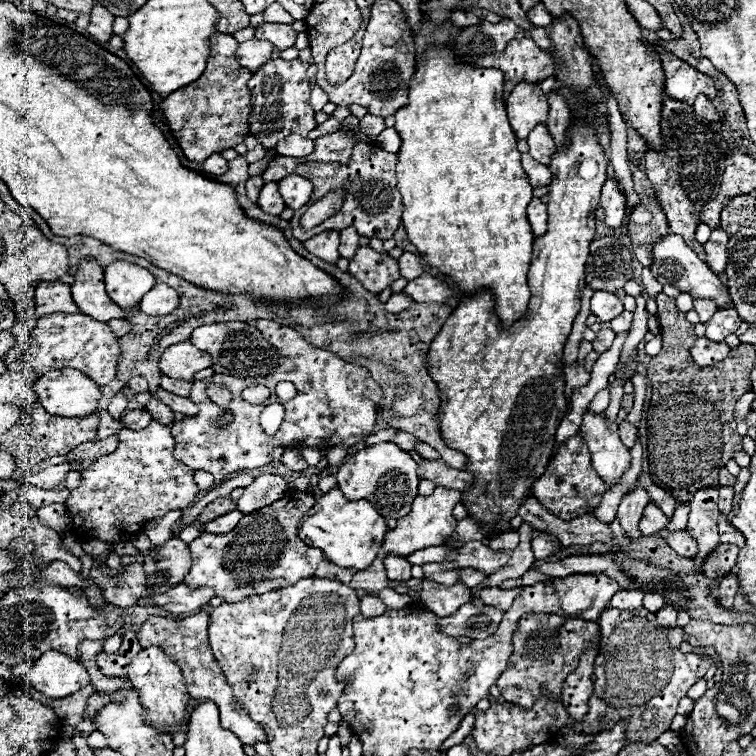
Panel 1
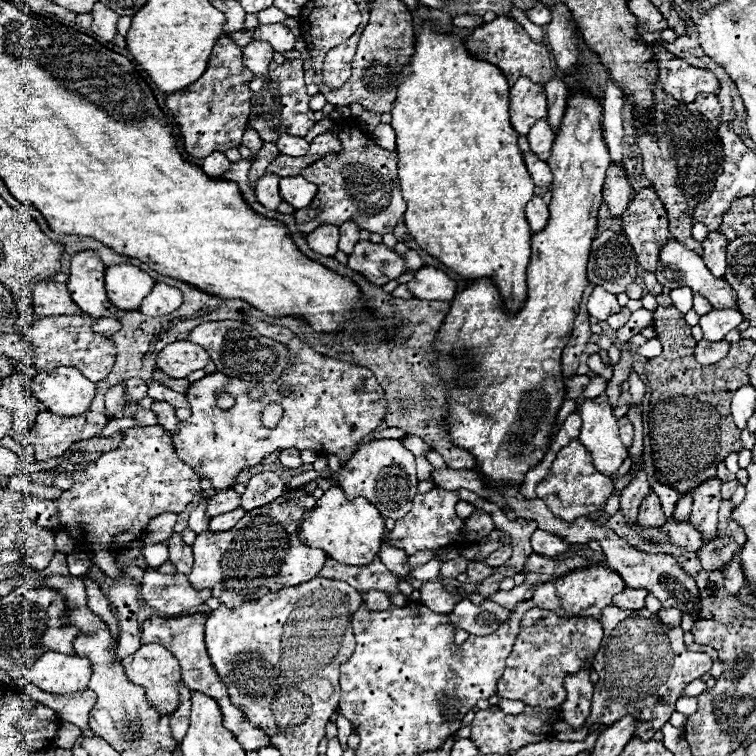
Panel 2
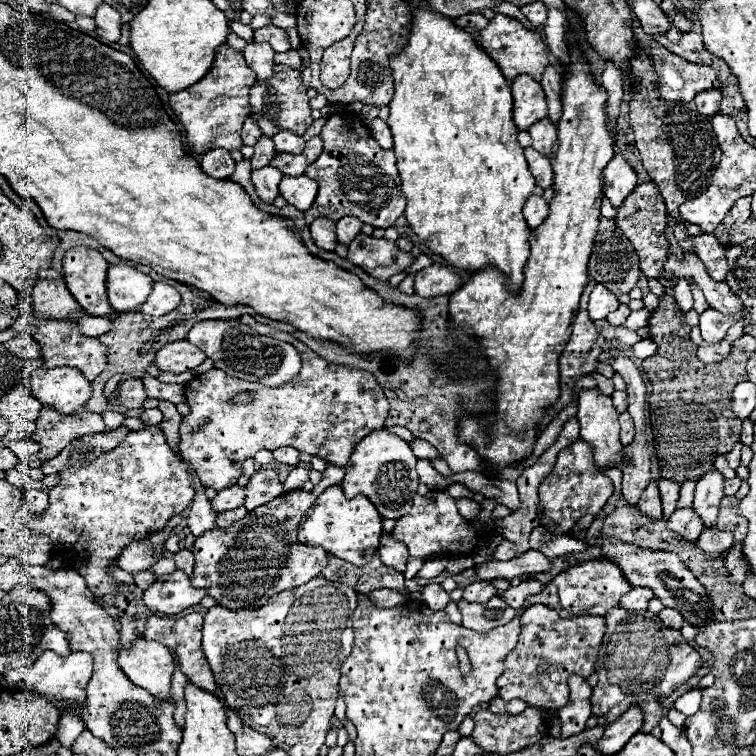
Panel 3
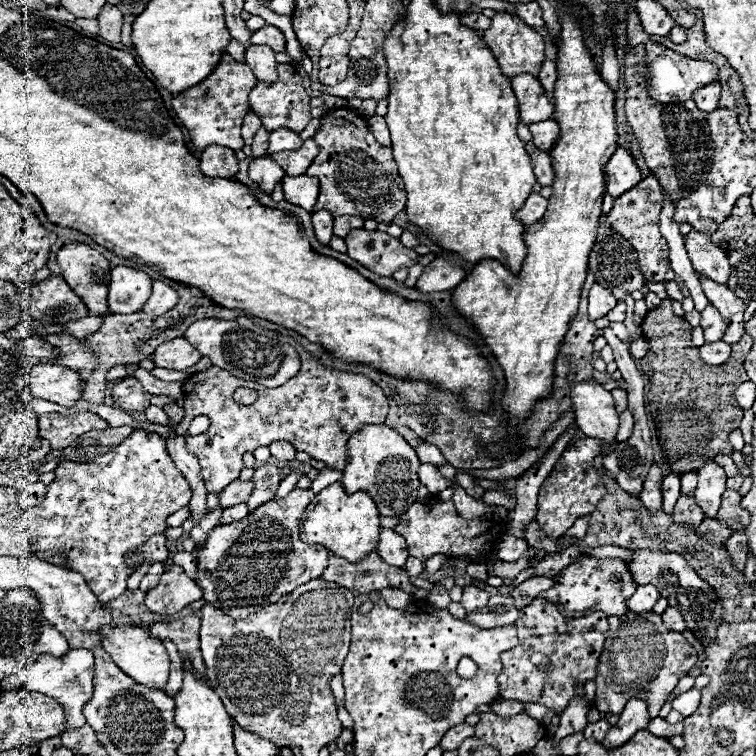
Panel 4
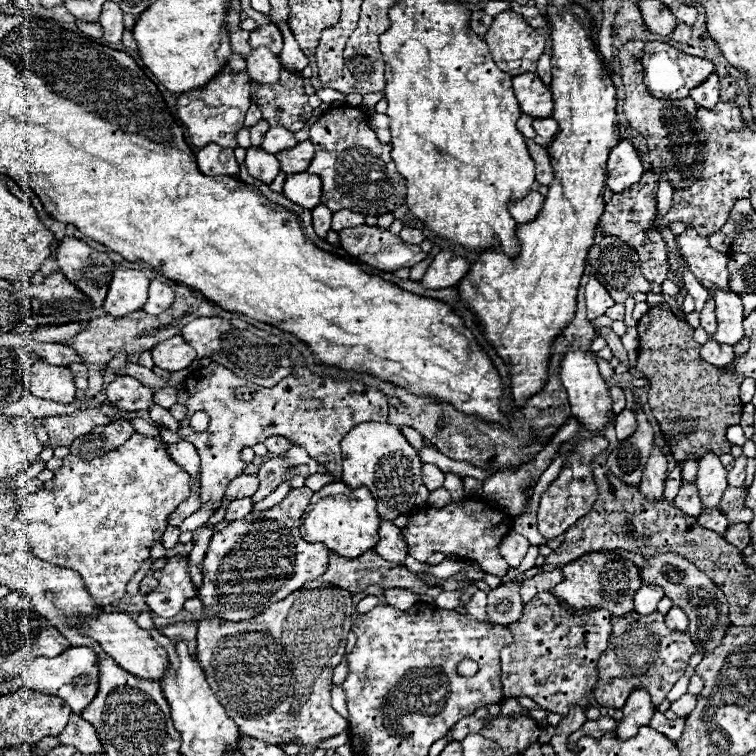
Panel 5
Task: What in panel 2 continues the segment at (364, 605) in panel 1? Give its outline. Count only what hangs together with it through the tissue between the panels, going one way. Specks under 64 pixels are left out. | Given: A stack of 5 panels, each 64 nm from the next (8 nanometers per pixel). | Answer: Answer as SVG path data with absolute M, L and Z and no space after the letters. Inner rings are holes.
M378 590L376 592L366 592L366 594L362 594L362 598L364 598L364 602L370 610L386 610L386 608L392 606L392 600L390 600L388 592L378 592Z

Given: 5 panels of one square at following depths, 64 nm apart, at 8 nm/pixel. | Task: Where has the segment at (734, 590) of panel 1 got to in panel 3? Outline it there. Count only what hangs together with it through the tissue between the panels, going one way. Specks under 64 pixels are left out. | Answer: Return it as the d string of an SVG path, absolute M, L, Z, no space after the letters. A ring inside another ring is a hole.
M734 542L730 552L726 554L726 568L736 584L742 584L748 574L748 564L746 564L742 548L744 548L744 542Z

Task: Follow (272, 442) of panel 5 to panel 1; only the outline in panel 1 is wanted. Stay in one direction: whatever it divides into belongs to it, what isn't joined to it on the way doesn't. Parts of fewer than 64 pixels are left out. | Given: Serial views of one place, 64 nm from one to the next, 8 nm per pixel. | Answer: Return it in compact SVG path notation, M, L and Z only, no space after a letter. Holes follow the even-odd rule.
M286 448L284 454L282 454L282 462L284 462L286 468L290 468L294 472L302 472L302 470L308 468L308 464L304 462L304 458L302 458L298 448Z

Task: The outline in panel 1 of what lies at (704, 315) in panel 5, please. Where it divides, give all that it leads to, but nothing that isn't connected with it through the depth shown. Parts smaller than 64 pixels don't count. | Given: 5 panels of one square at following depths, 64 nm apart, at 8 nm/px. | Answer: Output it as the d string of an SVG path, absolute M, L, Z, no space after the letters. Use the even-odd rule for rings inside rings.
M734 308L718 310L708 322L704 322L706 338L714 340L714 342L724 342L724 338L728 334L734 334L740 324L742 324L742 318L738 316L738 312Z

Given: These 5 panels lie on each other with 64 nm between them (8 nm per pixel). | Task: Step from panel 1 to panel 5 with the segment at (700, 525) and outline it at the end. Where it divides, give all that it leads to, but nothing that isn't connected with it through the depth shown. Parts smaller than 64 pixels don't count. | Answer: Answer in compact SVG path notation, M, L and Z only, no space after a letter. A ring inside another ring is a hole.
M706 452L700 458L696 484L698 484L700 498L702 498L702 506L716 508L722 498L722 492L728 486L728 480L726 480L726 468L722 466L720 458L714 452Z

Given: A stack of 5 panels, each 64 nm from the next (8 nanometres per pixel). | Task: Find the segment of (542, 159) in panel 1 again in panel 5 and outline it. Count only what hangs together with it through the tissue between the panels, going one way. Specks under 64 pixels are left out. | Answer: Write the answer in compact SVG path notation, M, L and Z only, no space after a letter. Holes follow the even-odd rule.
M538 118L538 120L534 120L532 126L536 130L534 142L544 144L544 146L548 146L552 142L552 138L556 136L556 132L558 132L558 122L554 118Z

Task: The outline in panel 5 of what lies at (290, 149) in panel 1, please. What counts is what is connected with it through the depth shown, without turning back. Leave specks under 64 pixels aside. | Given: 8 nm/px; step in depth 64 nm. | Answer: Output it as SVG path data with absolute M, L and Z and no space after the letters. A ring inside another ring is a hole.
M276 126L276 128L270 128L266 134L264 134L264 140L262 140L262 148L266 148L266 152L270 154L276 154L280 152L282 148L290 148L294 146L298 140L294 138L294 134L282 126Z

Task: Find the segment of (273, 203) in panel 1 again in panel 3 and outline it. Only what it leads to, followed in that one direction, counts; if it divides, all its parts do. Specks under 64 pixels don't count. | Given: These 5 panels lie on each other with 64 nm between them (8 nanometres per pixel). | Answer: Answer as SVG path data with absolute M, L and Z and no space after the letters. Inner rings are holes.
M262 166L262 168L256 168L252 170L252 182L256 186L256 192L258 196L264 200L264 202L274 202L274 198L278 196L278 184L282 180L282 172L274 166Z

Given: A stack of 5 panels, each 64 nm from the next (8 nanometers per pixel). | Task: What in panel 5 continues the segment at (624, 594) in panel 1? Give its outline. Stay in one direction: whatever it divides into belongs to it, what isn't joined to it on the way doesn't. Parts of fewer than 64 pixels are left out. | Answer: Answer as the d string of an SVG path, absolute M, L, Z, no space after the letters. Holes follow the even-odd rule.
M642 584L642 588L634 596L634 610L636 612L656 612L658 602L662 600L664 590L654 584Z

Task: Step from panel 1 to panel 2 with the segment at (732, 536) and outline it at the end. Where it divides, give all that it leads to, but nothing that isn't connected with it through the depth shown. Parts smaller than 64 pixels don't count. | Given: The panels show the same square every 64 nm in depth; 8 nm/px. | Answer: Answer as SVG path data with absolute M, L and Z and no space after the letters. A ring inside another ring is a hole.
M722 500L720 514L718 514L718 536L734 536L734 540L742 546L746 542L746 534L738 522L732 520L734 504L730 500Z

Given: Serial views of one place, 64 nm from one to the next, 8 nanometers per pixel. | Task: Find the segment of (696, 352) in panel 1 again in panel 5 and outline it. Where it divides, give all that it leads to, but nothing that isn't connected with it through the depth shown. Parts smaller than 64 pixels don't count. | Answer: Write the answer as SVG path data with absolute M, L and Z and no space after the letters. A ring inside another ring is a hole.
M708 340L702 346L700 354L702 354L702 358L706 362L710 362L710 364L714 364L718 368L724 368L734 360L734 350L730 346L726 346L726 344L718 344L716 340Z

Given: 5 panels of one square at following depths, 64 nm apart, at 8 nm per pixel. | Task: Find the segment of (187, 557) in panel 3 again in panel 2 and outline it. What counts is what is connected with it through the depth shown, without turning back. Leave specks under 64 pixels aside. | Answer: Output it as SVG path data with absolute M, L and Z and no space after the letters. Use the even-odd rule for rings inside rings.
M170 540L168 542L168 550L170 550L170 558L168 560L174 562L176 572L178 574L190 574L192 572L192 562L194 562L190 546L186 546L182 540Z

